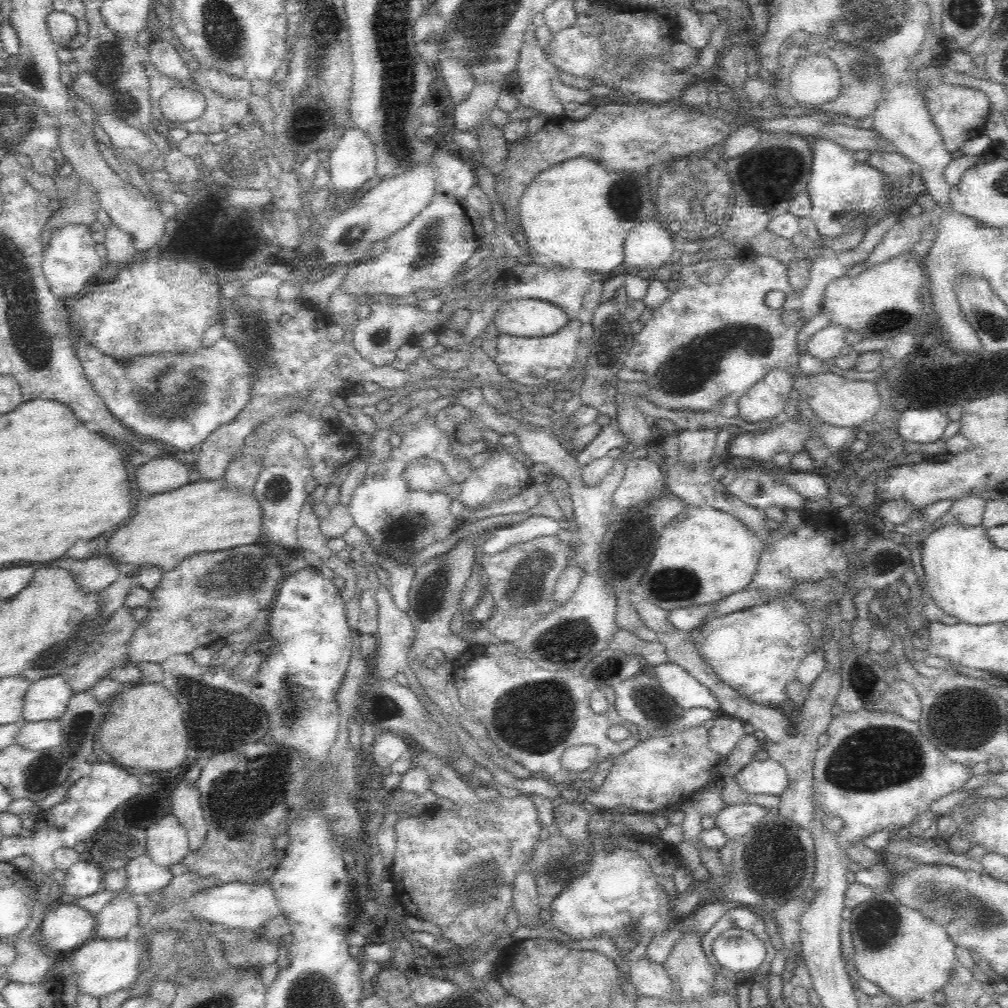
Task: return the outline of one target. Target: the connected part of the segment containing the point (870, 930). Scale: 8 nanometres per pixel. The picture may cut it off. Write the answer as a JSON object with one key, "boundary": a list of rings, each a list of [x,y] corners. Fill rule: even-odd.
{"boundary":[[[889,888],[875,891],[866,902],[858,904],[852,910],[852,943],[854,945],[852,963],[859,979],[875,983],[882,992],[903,1003],[908,1000],[912,1002],[930,998],[934,992],[942,990],[951,980],[951,969],[957,958],[955,945],[942,925],[924,916],[923,912],[898,902]]]}

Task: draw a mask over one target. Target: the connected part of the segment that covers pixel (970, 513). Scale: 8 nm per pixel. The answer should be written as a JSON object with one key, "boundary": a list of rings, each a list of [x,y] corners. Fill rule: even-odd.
{"boundary":[[[980,495],[966,496],[966,498],[955,500],[948,512],[938,518],[938,520],[931,522],[927,536],[931,532],[939,531],[942,527],[981,526],[985,505],[985,498]]]}

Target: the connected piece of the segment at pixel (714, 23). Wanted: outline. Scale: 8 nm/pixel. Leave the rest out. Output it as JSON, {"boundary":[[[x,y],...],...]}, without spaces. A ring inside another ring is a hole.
{"boundary":[[[680,8],[678,18],[679,41],[696,50],[704,49],[713,30],[722,24],[721,13],[699,13],[692,8]]]}

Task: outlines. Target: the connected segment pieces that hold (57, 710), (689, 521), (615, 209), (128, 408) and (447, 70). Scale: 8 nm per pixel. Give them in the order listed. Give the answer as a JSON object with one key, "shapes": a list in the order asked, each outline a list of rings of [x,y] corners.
{"shapes":[[[[61,675],[35,680],[24,696],[23,719],[28,722],[59,719],[72,694]]],[[[708,505],[685,506],[664,528],[640,588],[653,606],[669,612],[686,606],[720,603],[752,582],[763,552],[760,540],[729,513]]],[[[580,157],[555,164],[536,175],[518,202],[518,216],[527,246],[560,267],[606,274],[623,267],[624,240],[638,220],[650,220],[654,202],[648,180],[632,172],[606,172],[594,160]]],[[[222,337],[219,341],[216,341],[212,346],[200,347],[192,352],[185,352],[184,354],[166,353],[156,355],[140,355],[136,357],[136,360],[116,360],[111,356],[102,354],[98,349],[94,348],[87,340],[74,339],[75,355],[79,358],[86,378],[92,383],[96,394],[101,398],[101,401],[107,406],[109,411],[125,425],[128,429],[131,429],[133,434],[140,437],[149,438],[158,442],[170,444],[170,446],[176,446],[181,450],[191,451],[195,446],[200,445],[207,439],[207,436],[212,434],[222,424],[231,423],[240,414],[240,411],[248,404],[248,401],[252,398],[252,385],[253,385],[253,368],[248,362],[247,352],[235,341],[229,338]]],[[[453,60],[442,62],[439,68],[439,74],[446,81],[449,95],[455,105],[466,100],[476,86],[476,81],[472,79],[472,73],[466,67],[462,60]]]]}

